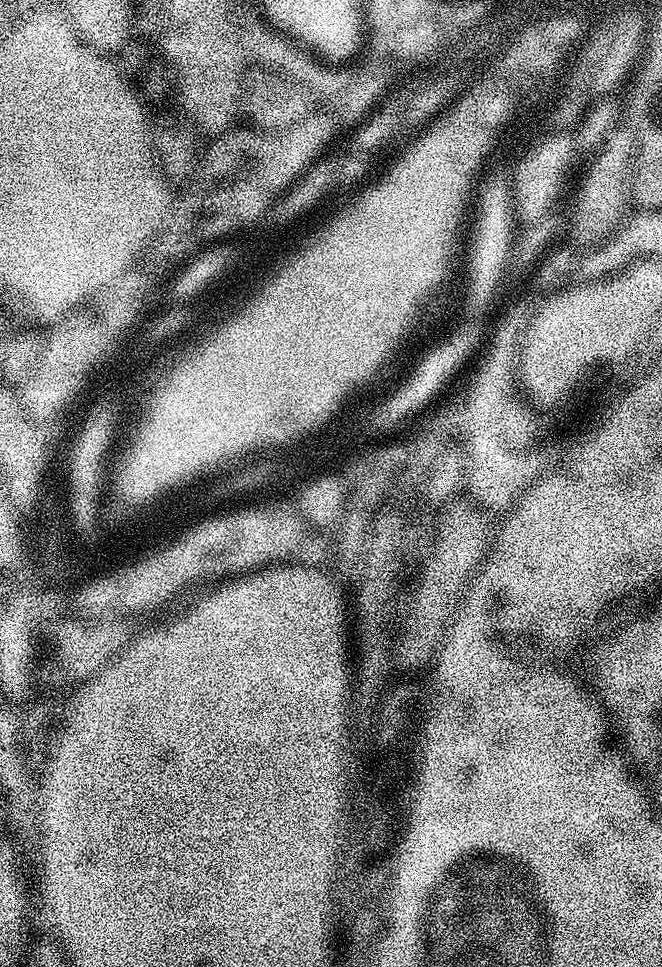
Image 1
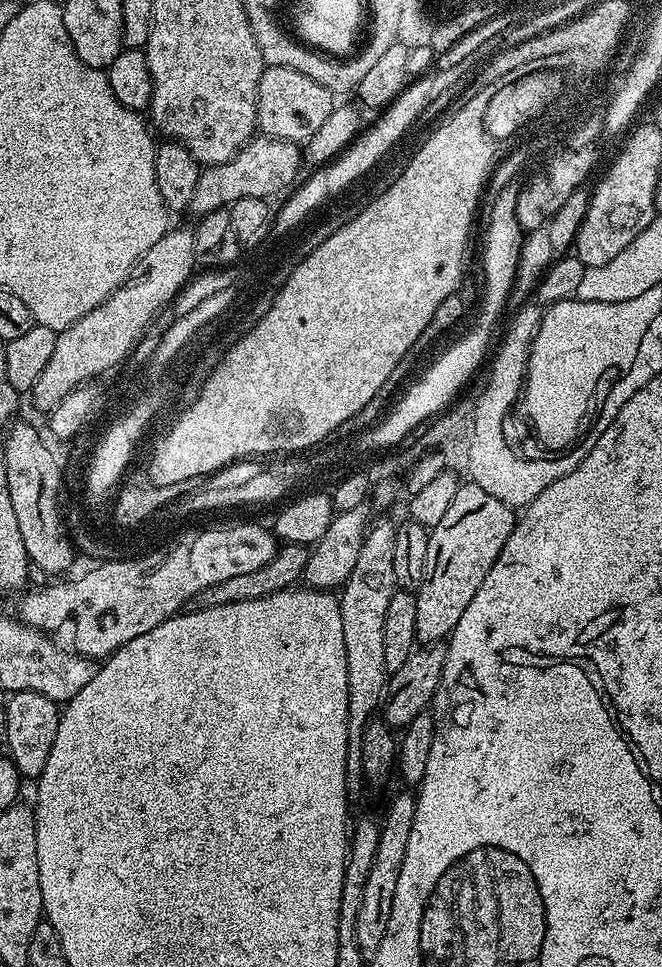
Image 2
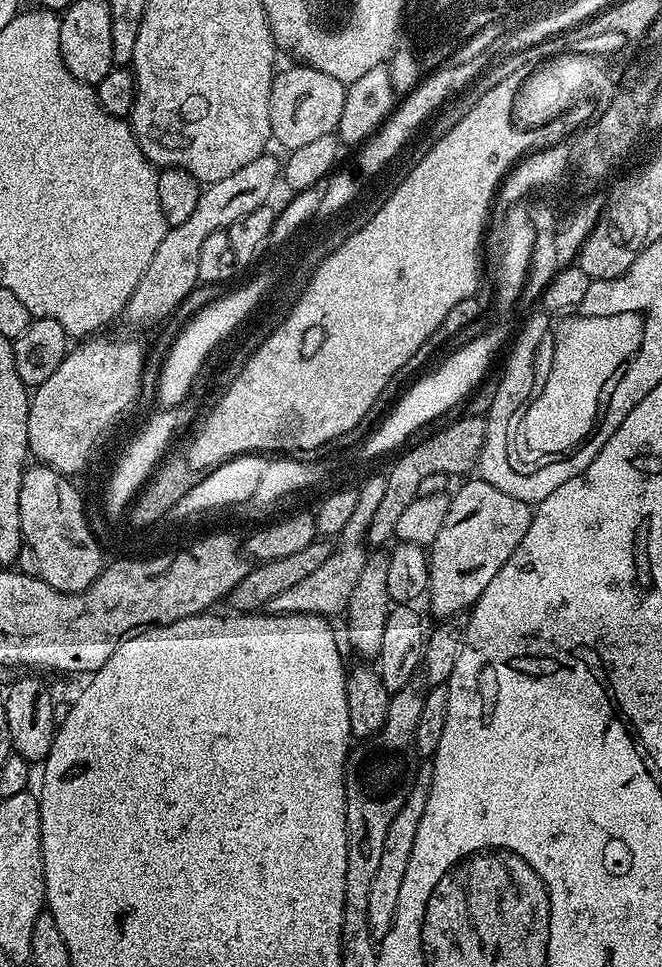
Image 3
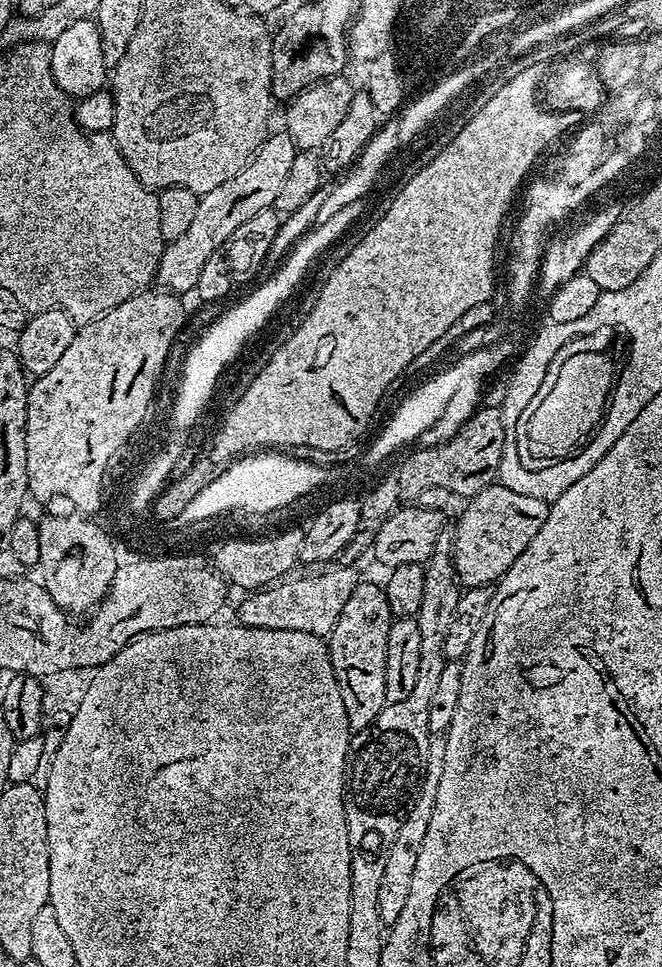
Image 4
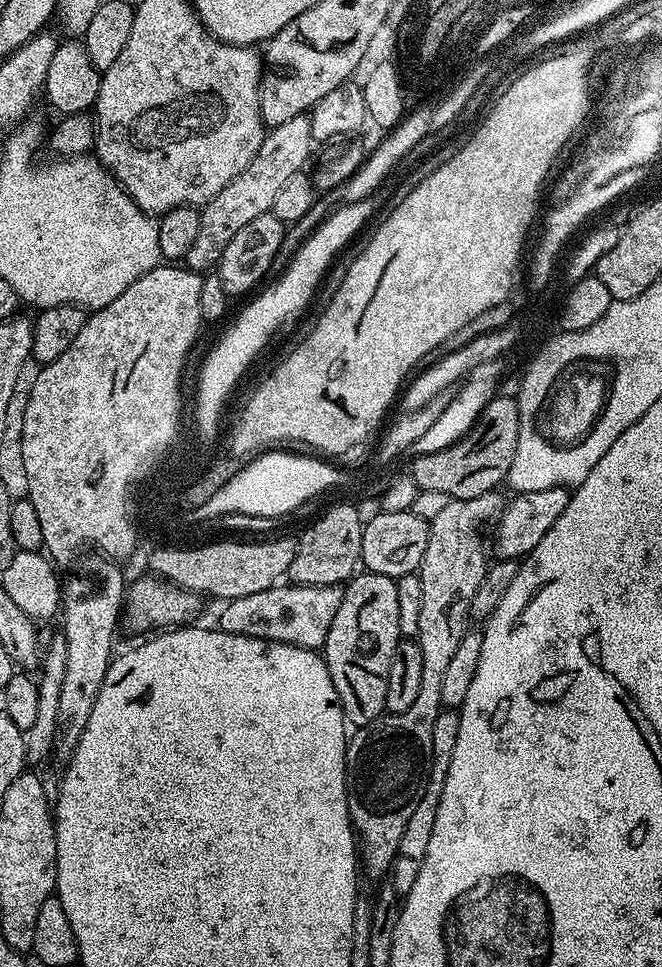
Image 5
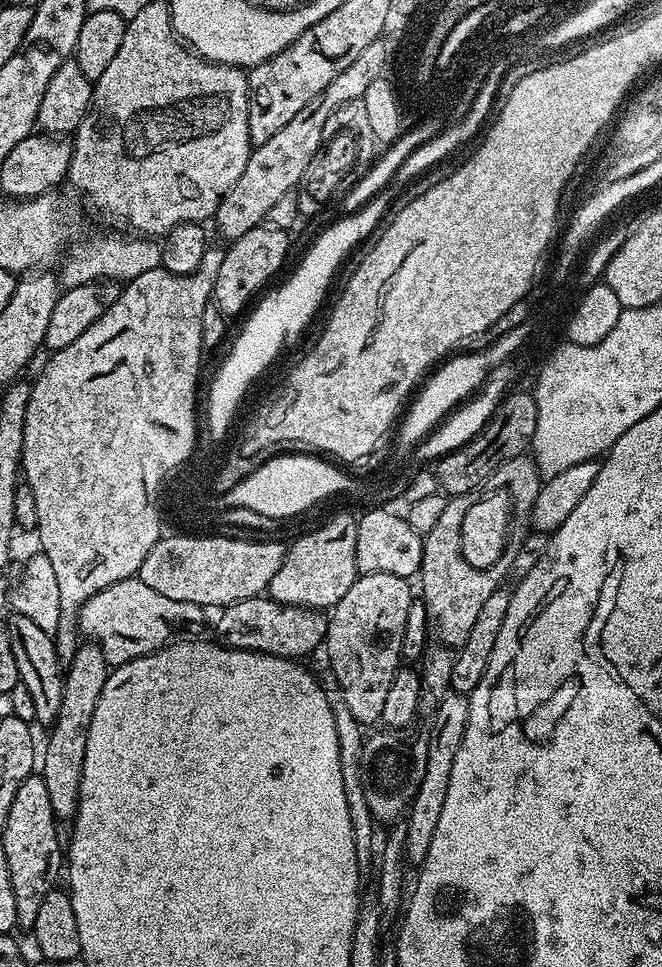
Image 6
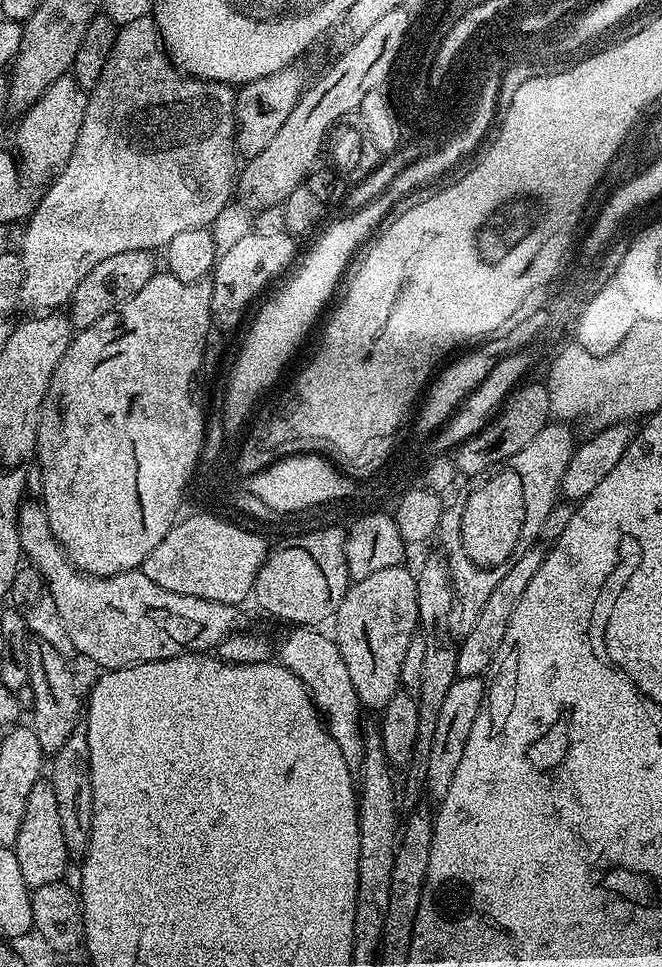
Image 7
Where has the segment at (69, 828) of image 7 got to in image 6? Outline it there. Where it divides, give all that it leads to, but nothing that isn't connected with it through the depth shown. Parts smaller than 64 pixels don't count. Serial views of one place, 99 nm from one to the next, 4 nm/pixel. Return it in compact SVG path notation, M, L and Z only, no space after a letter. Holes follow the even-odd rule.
M91 642L81 643L74 654L74 662L66 666L64 672L64 693L62 706L55 724L51 725L48 745L43 745L42 759L38 764L38 774L46 782L50 793L50 806L57 821L71 822L76 819L80 801L82 782L82 762L86 758L86 734L90 734L90 718L94 718L94 706L98 706L98 694L106 686L110 666L98 645Z

